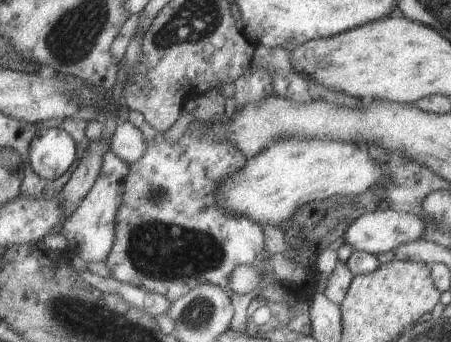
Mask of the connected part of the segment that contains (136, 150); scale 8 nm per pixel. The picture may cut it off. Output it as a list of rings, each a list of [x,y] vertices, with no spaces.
[[[127,119],[121,121],[114,134],[111,150],[132,165],[139,162],[148,153],[148,148],[144,130]]]

